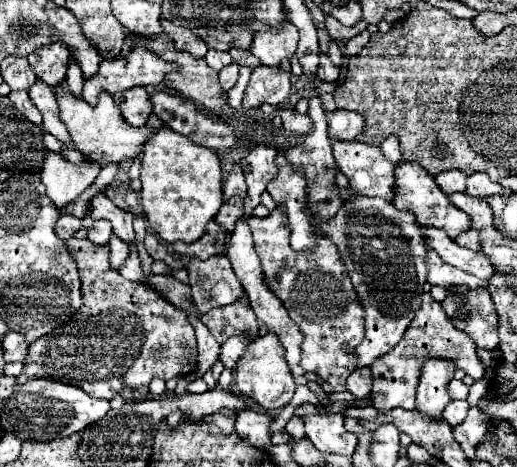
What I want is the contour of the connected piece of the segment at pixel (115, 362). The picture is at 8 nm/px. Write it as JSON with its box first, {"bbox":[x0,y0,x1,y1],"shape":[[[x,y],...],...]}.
{"bbox":[19,238,197,402],"shape":[[[69,238],[63,244],[67,246],[79,268],[81,294],[85,302],[63,326],[57,326],[55,330],[51,330],[51,334],[37,338],[33,344],[29,344],[29,354],[23,360],[23,372],[19,374],[19,382],[27,382],[31,378],[55,378],[57,382],[79,386],[95,398],[111,400],[119,394],[123,396],[123,400],[139,402],[147,398],[149,382],[153,376],[169,380],[195,372],[197,344],[195,330],[189,322],[189,310],[173,306],[145,282],[125,280],[109,264],[109,244],[95,246],[87,238]]]}

